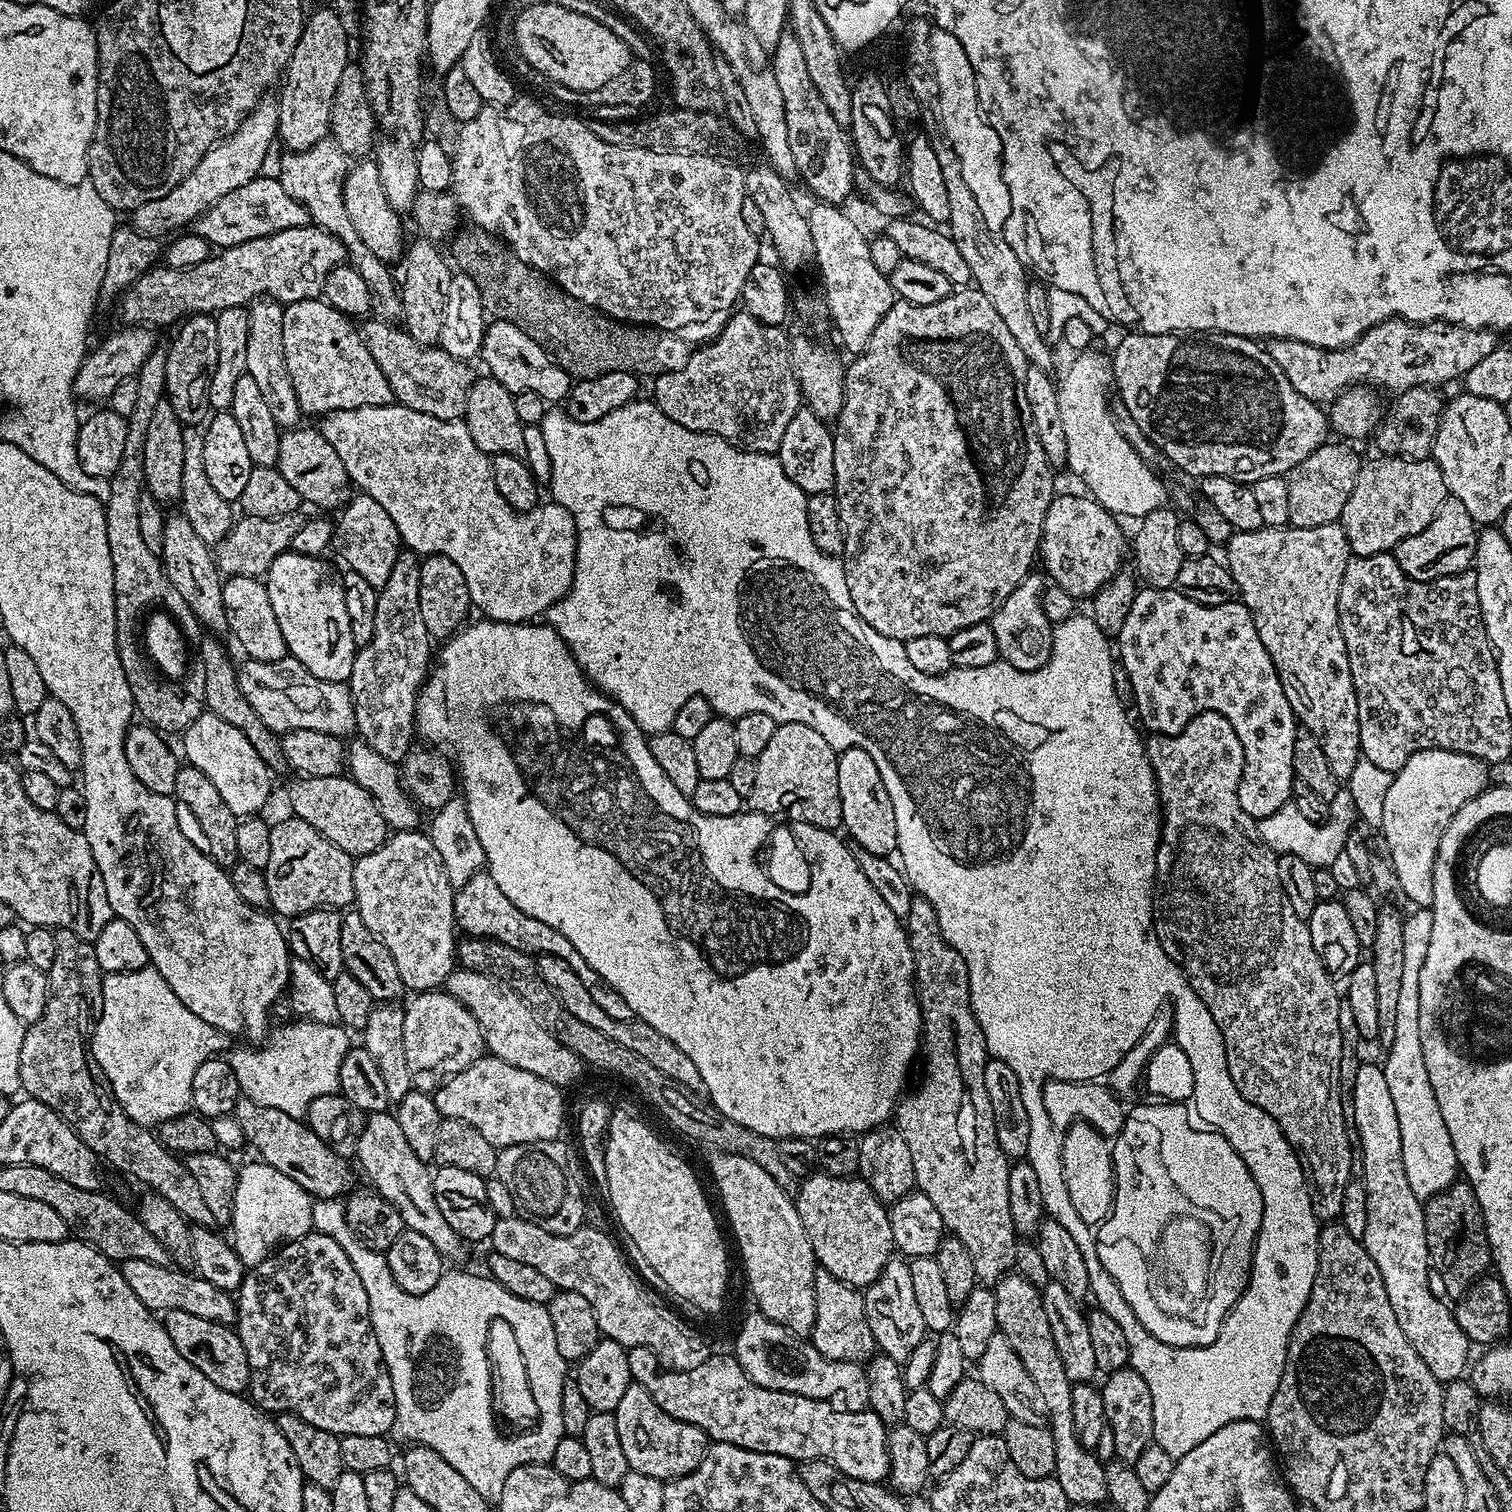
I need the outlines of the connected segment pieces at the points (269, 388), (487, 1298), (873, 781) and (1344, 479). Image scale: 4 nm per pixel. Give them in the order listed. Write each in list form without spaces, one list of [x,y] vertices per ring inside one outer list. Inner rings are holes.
[[[260,298],[248,308],[250,322],[250,339],[246,342],[246,375],[254,378],[254,383],[266,401],[270,414],[274,414],[274,422],[281,429],[297,427],[301,423],[300,403],[294,394],[294,382],[290,382],[290,374],[286,370],[286,358],[282,350],[282,314],[285,305],[276,300]]]
[[[317,1199],[313,1203],[312,1227],[334,1238],[334,1242],[346,1250],[350,1266],[354,1266],[354,1271],[366,1289],[366,1298],[370,1302],[370,1322],[378,1338],[380,1358],[394,1386],[394,1428],[397,1433],[400,1431],[402,1439],[408,1440],[404,1442],[438,1450],[438,1454],[442,1454],[442,1458],[446,1458],[446,1462],[450,1462],[450,1466],[454,1466],[454,1470],[458,1470],[458,1474],[462,1474],[462,1478],[466,1478],[466,1482],[470,1482],[470,1486],[474,1486],[474,1490],[478,1490],[478,1494],[482,1494],[482,1498],[489,1502],[499,1501],[502,1486],[506,1486],[506,1478],[510,1478],[510,1470],[527,1464],[547,1464],[552,1461],[558,1442],[565,1436],[562,1426],[562,1390],[570,1376],[570,1364],[562,1358],[562,1354],[558,1354],[554,1322],[550,1322],[545,1305],[527,1300],[525,1296],[515,1296],[510,1288],[502,1287],[499,1279],[491,1275],[475,1276],[472,1272],[445,1271],[444,1276],[438,1278],[438,1286],[434,1286],[434,1290],[426,1290],[426,1294],[410,1294],[402,1290],[398,1282],[394,1282],[394,1274],[390,1274],[387,1255],[367,1248],[346,1226],[344,1206],[339,1199]],[[491,1317],[501,1317],[515,1325],[520,1344],[530,1358],[528,1373],[538,1381],[540,1419],[533,1427],[512,1434],[516,1436],[503,1436],[500,1433],[501,1425],[493,1411],[493,1384],[489,1377],[490,1362],[486,1350],[486,1330]]]
[[[846,748],[838,756],[838,794],[840,795],[839,817],[843,831],[848,831],[856,839],[856,848],[870,850],[870,854],[891,857],[896,852],[896,827],[894,826],[894,802],[886,782],[882,782],[882,774],[878,774],[878,766],[870,754],[861,748]]]
[[[1344,442],[1332,443],[1324,443],[1314,454],[1303,459],[1286,474],[1291,527],[1308,529],[1310,526],[1333,524],[1340,519],[1360,473],[1362,459],[1360,460],[1353,445]]]

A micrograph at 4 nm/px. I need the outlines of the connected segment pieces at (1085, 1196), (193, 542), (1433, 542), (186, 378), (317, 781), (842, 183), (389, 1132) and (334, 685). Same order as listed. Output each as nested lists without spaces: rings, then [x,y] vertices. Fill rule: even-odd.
[[[1072,1124],[1063,1129],[1062,1139],[1062,1174],[1066,1174],[1066,1191],[1070,1194],[1070,1202],[1074,1202],[1074,1210],[1082,1217],[1082,1222],[1098,1226],[1112,1212],[1112,1199],[1116,1197],[1116,1178],[1112,1175],[1112,1150],[1109,1137],[1102,1135],[1098,1129],[1089,1124]]]
[[[183,514],[169,515],[165,519],[162,550],[158,555],[174,590],[182,594],[186,606],[190,606],[190,610],[198,618],[201,626],[212,634],[227,633],[226,606],[222,606],[224,589],[222,573],[216,566],[213,549],[206,542],[202,542],[202,538],[198,538],[198,533],[190,526],[190,522]]]
[[[1451,498],[1434,514],[1430,526],[1426,530],[1418,530],[1418,534],[1410,534],[1394,549],[1398,566],[1411,580],[1437,580],[1453,576],[1459,572],[1467,572],[1473,567],[1476,558],[1476,538],[1478,525],[1466,514],[1466,506]]]
[[[212,314],[190,316],[176,330],[176,337],[168,344],[164,390],[167,400],[174,406],[174,412],[178,414],[182,423],[186,426],[200,426],[209,419],[212,408],[208,395],[210,394],[210,378],[218,362],[216,317]]]
[[[339,774],[332,777],[304,776],[296,779],[298,780],[288,788],[291,815],[302,822],[310,822],[310,826],[314,826],[314,830],[318,830],[326,839],[334,842],[338,850],[346,850],[348,856],[359,858],[378,850],[378,846],[382,846],[388,839],[390,835],[388,823],[382,818],[374,798],[366,790],[362,790],[362,786],[358,786],[358,782],[354,782],[351,776]]]
[[[785,34],[778,40],[775,49],[770,52],[770,63],[774,70],[774,78],[782,90],[782,102],[786,102],[786,134],[790,134],[790,151],[794,153],[794,166],[800,178],[816,194],[815,199],[825,204],[843,205],[844,199],[854,192],[857,165],[854,163],[854,149],[850,143],[849,133],[845,125],[839,124],[826,110],[826,102],[822,102],[822,94],[814,87],[814,82],[806,70],[806,61],[802,51],[802,42],[791,34]]]
[[[391,1111],[374,1112],[365,1119],[364,1129],[358,1138],[355,1159],[360,1160],[364,1172],[368,1175],[367,1183],[375,1191],[382,1194],[402,1214],[402,1222],[409,1232],[423,1234],[438,1250],[445,1261],[464,1260],[468,1256],[466,1241],[456,1233],[454,1226],[442,1218],[442,1210],[438,1210],[438,1202],[434,1202],[432,1189],[433,1173],[428,1172],[429,1165],[410,1150],[410,1142],[406,1142],[406,1134],[402,1126],[398,1126],[395,1115]]]
[[[291,654],[278,662],[245,659],[243,663],[244,665],[238,669],[242,694],[246,694],[246,702],[254,706],[254,714],[258,714],[272,732],[285,734],[291,729],[316,730],[339,738],[346,738],[348,735],[351,737],[356,732],[352,691],[348,689],[347,683],[338,680],[323,680],[310,674],[310,670],[306,670],[306,666],[302,666],[302,662],[298,662]]]

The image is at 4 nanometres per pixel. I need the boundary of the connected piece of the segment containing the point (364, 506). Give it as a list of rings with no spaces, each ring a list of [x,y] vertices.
[[[363,494],[353,495],[340,514],[340,521],[337,519],[334,524],[334,544],[337,549],[340,547],[347,570],[362,574],[377,590],[386,586],[386,578],[390,578],[390,570],[394,570],[394,562],[402,551],[402,541],[390,514],[374,498]]]

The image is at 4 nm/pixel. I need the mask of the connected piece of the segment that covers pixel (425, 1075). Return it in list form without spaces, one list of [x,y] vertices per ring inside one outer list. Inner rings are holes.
[[[446,990],[418,992],[404,1008],[402,1046],[406,1046],[406,1067],[410,1069],[413,1089],[429,1094],[448,1077],[466,1070],[485,1055],[484,1035],[470,1010]]]

